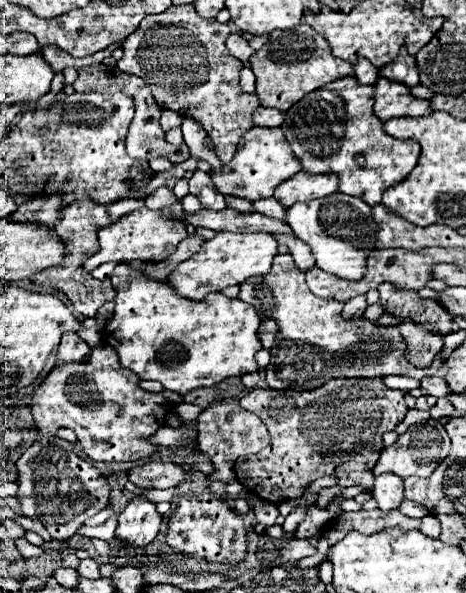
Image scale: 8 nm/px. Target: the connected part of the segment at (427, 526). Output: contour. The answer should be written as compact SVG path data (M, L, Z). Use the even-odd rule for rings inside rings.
M426 514L424 518L420 518L420 530L426 536L430 536L430 538L438 538L438 534L440 534L440 522L438 522L438 518L432 516L432 514Z

